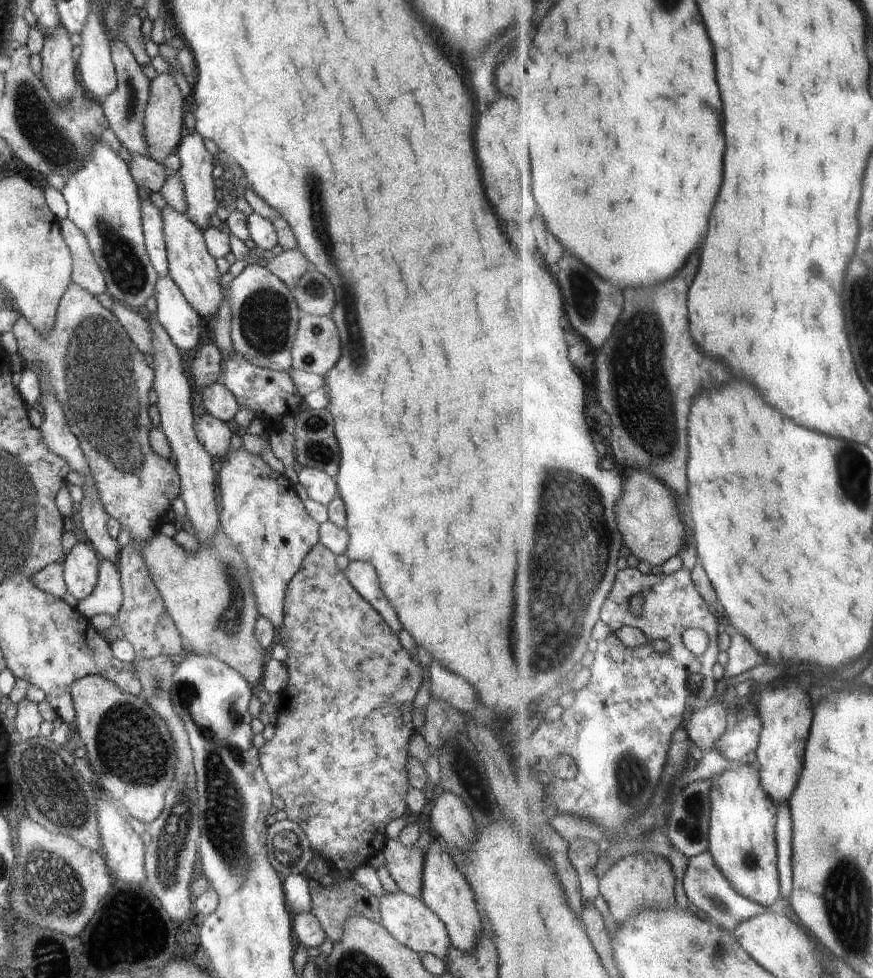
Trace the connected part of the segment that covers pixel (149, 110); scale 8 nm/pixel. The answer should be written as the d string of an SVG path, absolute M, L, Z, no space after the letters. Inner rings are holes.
M160 74L150 81L149 98L144 112L142 132L146 140L148 157L164 166L165 160L175 152L182 136L189 127L187 100L182 97L180 88L170 74Z

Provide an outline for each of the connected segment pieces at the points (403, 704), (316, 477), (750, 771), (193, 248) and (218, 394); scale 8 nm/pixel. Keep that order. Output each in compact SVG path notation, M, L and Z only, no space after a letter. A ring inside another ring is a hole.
M319 542L304 557L300 570L296 572L286 587L283 623L276 632L276 641L288 651L288 659L284 662L287 668L288 682L279 693L281 703L277 707L274 736L270 742L259 748L259 761L271 795L284 800L287 819L300 825L312 850L328 862L331 871L336 871L338 875L351 876L355 868L368 864L369 859L384 848L387 839L385 828L389 822L400 817L411 817L405 803L405 796L410 787L406 772L409 757L408 744L410 744L412 734L415 733L412 725L412 711L416 710L414 697L422 686L422 673L425 668L400 646L400 641L396 638L397 635L392 634L392 629L388 628L380 613L374 610L374 607L359 592L356 592L344 572L340 571L336 557L337 555Z
M303 467L298 472L295 482L300 483L306 489L311 500L322 506L327 506L338 493L334 479L314 468Z
M737 764L735 768L710 780L712 790L712 820L710 820L710 852L722 873L736 886L744 896L768 906L769 910L781 906L780 872L778 872L778 842L776 842L776 826L778 826L778 804L764 788L763 777L757 764Z
M165 206L160 210L160 214L162 214L162 224L164 224L162 234L164 234L170 277L188 304L196 310L196 314L202 318L204 325L206 325L206 322L218 313L221 303L225 299L222 296L221 274L218 272L216 260L206 250L202 231L185 214L176 212L172 206Z
M222 382L208 384L202 392L202 402L207 414L212 414L221 422L233 423L239 405L236 398Z

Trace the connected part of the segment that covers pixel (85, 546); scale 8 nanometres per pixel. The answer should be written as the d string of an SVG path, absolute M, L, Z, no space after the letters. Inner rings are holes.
M77 542L63 563L63 577L67 591L76 598L88 598L97 583L100 557L89 542Z

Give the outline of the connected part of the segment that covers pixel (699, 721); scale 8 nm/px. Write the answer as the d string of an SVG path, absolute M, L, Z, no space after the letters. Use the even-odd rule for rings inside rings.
M715 702L704 710L691 712L685 729L699 748L713 749L714 744L726 734L728 726L733 723L732 719L732 716L728 715L726 706L722 704L716 706Z

